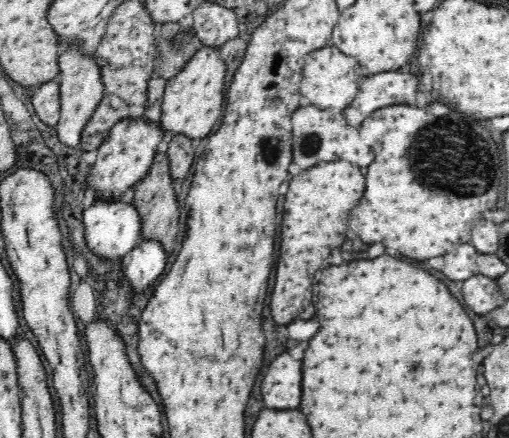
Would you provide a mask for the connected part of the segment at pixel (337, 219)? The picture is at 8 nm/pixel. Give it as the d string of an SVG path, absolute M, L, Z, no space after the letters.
M336 161L318 163L308 171L302 171L290 181L290 189L284 201L284 221L282 221L282 243L280 261L276 265L276 285L272 291L270 309L274 321L286 325L292 315L298 319L312 319L316 315L312 305L312 283L314 273L320 269L322 261L330 255L334 247L342 245L342 235L346 229L348 209L360 201L364 193L364 173L358 165Z

